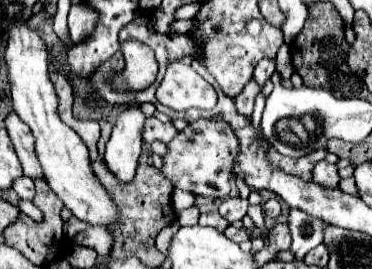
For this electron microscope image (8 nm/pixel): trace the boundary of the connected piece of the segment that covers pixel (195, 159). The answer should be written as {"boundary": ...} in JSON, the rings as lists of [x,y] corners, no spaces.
{"boundary":[[[198,118],[178,132],[178,136],[168,144],[168,152],[162,156],[160,172],[180,190],[206,198],[226,198],[230,192],[230,176],[236,156],[238,138],[234,136],[230,124],[222,118]]]}

